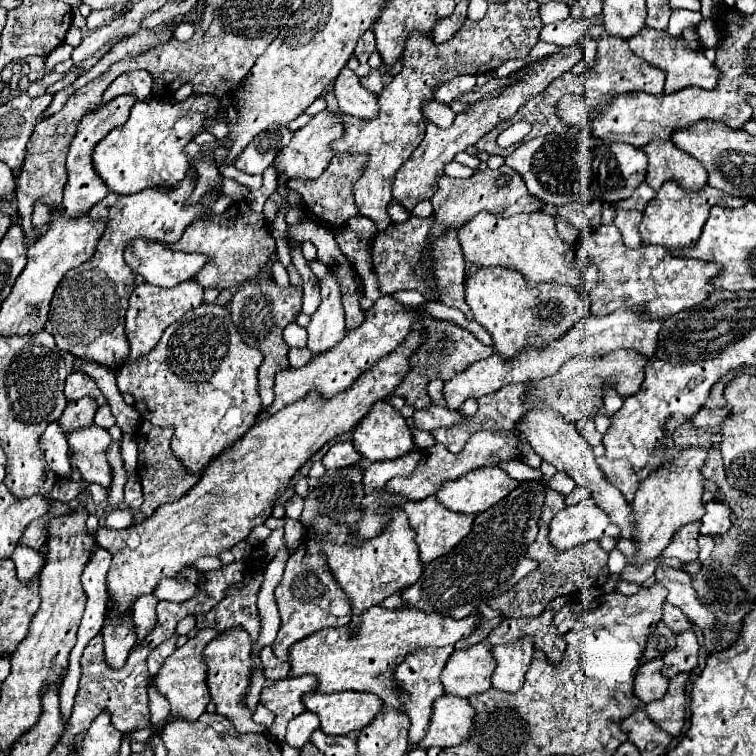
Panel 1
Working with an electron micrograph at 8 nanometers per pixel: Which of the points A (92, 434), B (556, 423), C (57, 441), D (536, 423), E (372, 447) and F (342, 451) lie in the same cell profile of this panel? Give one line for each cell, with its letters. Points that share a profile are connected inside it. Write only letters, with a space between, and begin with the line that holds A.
A
B D
C
E
F

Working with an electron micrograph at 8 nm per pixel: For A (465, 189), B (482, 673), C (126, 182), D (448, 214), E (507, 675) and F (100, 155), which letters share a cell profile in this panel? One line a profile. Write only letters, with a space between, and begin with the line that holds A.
A D
B
C F
E

